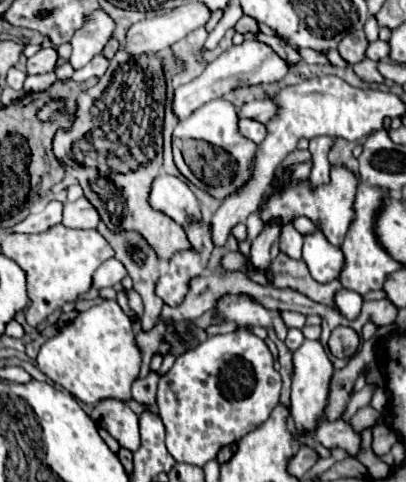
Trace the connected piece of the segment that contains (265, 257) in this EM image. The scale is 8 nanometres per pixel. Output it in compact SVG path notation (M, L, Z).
M270 223L264 227L264 231L252 241L250 247L250 261L252 267L260 273L266 273L270 269L270 263L276 259L276 255L280 253L280 245L278 245L278 237L280 237L280 227L276 223Z

